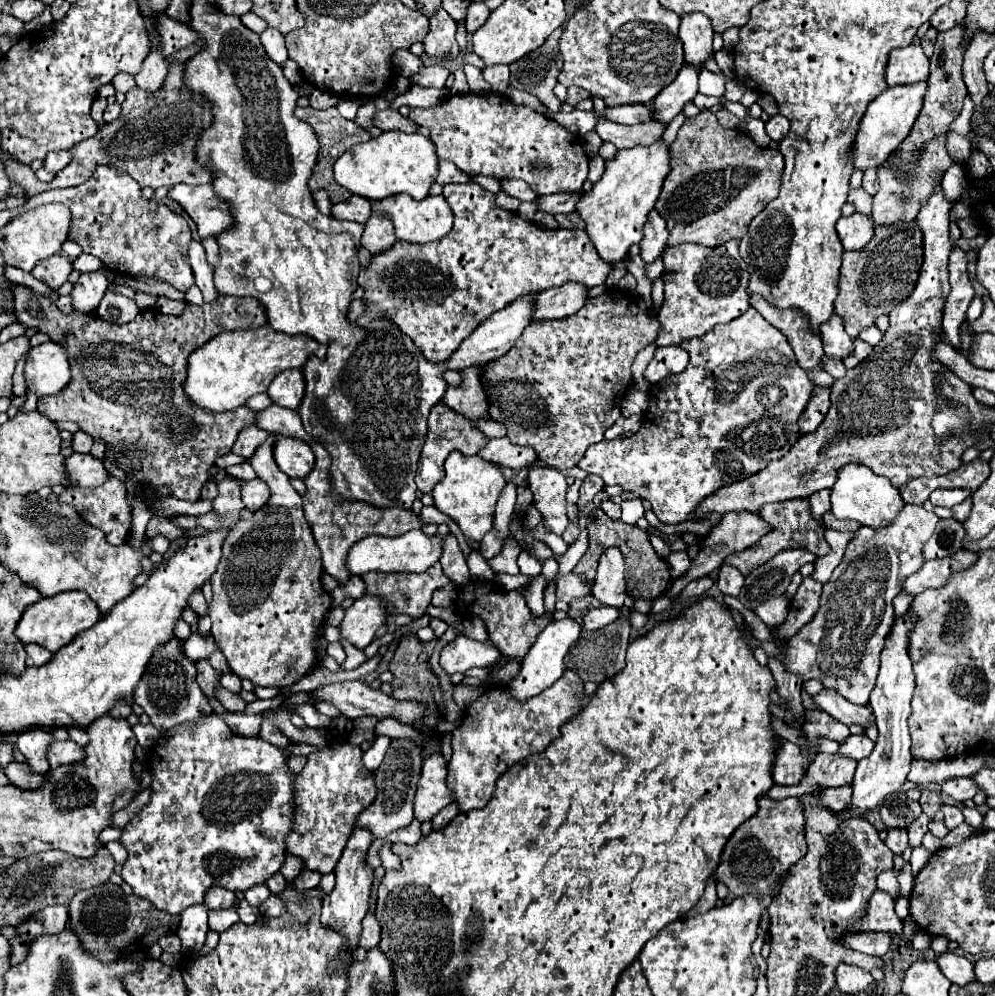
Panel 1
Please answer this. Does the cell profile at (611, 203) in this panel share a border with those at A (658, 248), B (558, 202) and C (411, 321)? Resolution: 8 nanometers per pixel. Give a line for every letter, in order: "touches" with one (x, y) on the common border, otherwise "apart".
A: touches (644, 224)
B: touches (578, 202)
C: touches (595, 248)

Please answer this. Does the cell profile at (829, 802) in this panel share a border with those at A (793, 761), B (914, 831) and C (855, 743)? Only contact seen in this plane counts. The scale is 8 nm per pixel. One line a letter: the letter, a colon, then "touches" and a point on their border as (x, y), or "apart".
A: apart
B: apart
C: apart

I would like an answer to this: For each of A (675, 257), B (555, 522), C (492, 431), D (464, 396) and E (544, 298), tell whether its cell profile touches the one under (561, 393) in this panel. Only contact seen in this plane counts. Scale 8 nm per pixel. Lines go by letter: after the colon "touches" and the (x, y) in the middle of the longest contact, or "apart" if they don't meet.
A: touches (658, 330)
B: touches (553, 468)
C: touches (503, 424)
D: touches (486, 392)
E: touches (564, 316)

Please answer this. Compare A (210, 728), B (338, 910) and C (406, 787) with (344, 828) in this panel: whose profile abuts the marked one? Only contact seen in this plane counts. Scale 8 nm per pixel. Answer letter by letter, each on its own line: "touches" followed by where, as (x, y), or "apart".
A: touches (293, 813)
B: touches (343, 848)
C: touches (372, 802)

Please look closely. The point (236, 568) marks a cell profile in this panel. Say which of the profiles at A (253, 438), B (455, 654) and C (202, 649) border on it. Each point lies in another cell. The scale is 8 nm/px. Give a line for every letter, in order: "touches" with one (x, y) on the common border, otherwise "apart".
A: touches (258, 446)
B: apart
C: touches (215, 640)

